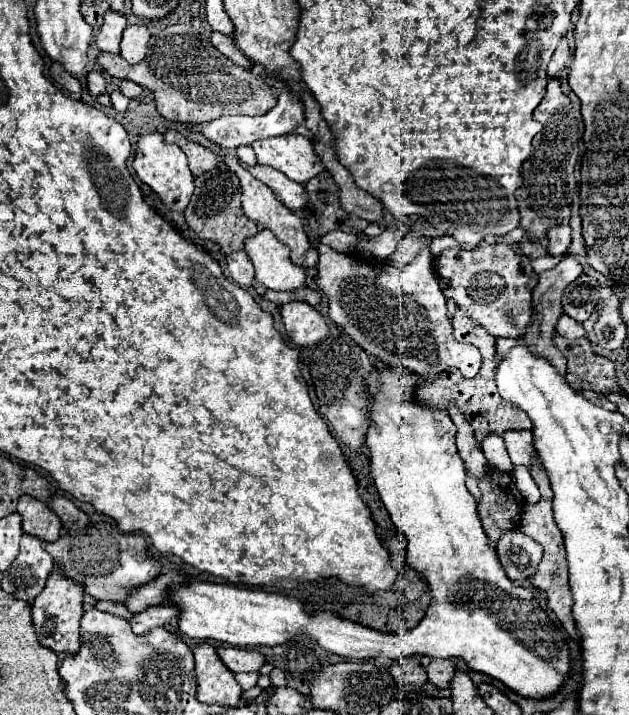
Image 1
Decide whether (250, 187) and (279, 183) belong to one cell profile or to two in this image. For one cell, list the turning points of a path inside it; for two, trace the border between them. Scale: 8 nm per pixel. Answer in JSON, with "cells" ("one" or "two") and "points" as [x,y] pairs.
{"cells":"two","points":[[238,160],[239,164],[253,175],[253,178],[264,182],[273,190],[279,202],[283,203],[283,206],[293,211]]}

